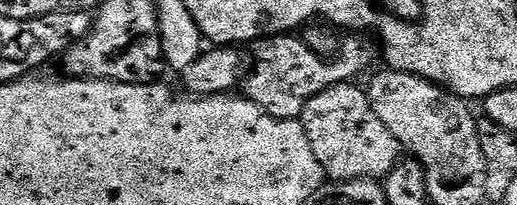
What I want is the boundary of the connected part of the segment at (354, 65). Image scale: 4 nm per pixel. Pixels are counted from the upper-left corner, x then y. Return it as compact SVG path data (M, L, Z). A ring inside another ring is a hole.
M289 34L262 38L252 50L254 62L251 62L251 69L243 78L244 97L250 98L271 116L290 120L300 119L305 105L319 96L319 92L338 86L340 82L352 83L356 74L363 73L372 64L373 54L375 58L374 43L365 36L346 37L341 43L340 54L332 60L320 58L307 48L300 37Z

